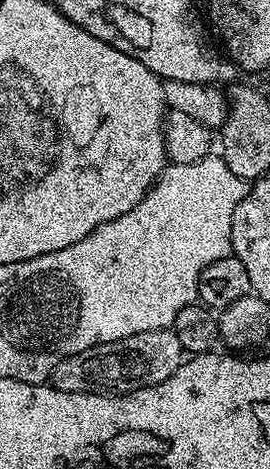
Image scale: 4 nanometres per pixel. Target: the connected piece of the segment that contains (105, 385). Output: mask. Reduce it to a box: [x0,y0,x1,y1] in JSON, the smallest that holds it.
[49,328,184,393]

